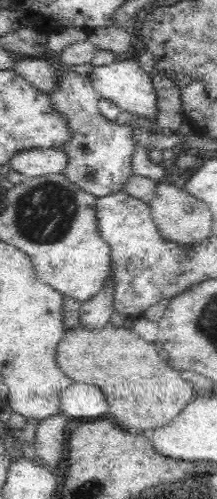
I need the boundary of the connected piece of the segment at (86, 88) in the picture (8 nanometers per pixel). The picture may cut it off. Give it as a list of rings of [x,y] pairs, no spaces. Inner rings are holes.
[[[53,64],[56,68],[56,89],[50,94],[49,103],[51,109],[57,111],[61,117],[65,117],[67,121],[67,129],[71,138],[67,138],[63,142],[63,153],[67,155],[67,164],[64,166],[64,174],[75,186],[91,193],[96,198],[103,198],[104,196],[123,191],[123,186],[127,183],[128,178],[133,174],[132,172],[132,158],[135,148],[138,145],[132,133],[132,127],[129,125],[118,125],[115,121],[107,120],[98,109],[99,94],[93,88],[86,75],[75,73],[69,69],[59,67]]]

